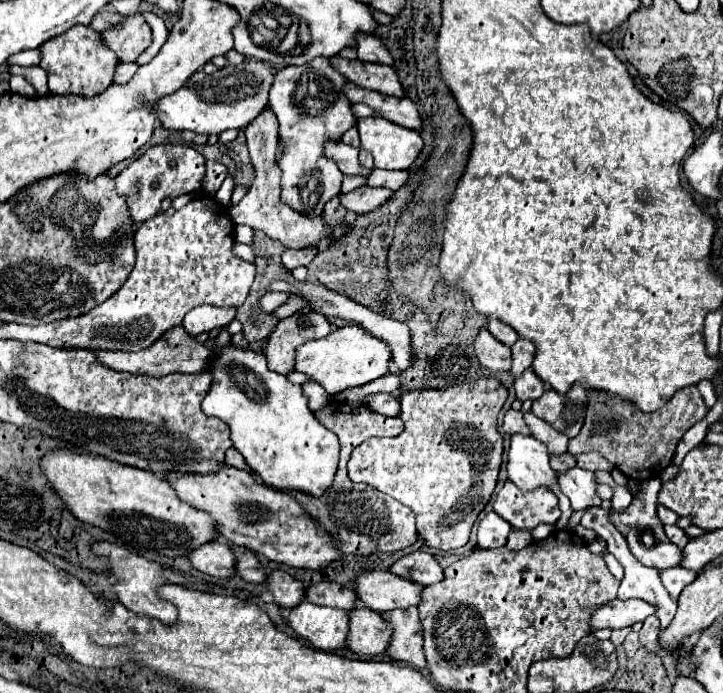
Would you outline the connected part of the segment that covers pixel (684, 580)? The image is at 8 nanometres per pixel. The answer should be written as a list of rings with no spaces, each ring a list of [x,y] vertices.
[[[688,568],[662,570],[662,572],[660,572],[660,578],[662,578],[664,588],[666,588],[668,594],[672,596],[672,600],[676,600],[678,594],[684,590],[684,586],[688,586],[688,584],[696,578],[696,572],[692,572],[692,570],[688,570]]]

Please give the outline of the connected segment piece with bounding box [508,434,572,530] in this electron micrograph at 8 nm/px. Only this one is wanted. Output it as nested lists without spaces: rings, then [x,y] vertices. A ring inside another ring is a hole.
[[[514,434],[510,452],[508,452],[508,478],[520,488],[520,490],[536,490],[536,488],[548,488],[559,499],[562,516],[555,527],[564,529],[572,514],[570,500],[562,494],[558,482],[558,474],[548,464],[550,454],[542,442],[538,442],[534,436],[522,436]]]

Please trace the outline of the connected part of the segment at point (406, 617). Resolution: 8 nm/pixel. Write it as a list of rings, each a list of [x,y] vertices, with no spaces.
[[[418,608],[392,610],[382,616],[394,626],[394,634],[388,644],[386,654],[392,660],[406,662],[418,670],[426,668],[426,656],[422,650],[422,624],[418,618]]]

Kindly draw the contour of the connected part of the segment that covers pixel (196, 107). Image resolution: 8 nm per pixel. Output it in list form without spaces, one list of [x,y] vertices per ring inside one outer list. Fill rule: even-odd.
[[[244,60],[238,66],[224,66],[214,74],[198,72],[186,86],[154,106],[158,120],[168,130],[192,130],[198,134],[220,134],[228,128],[242,130],[268,108],[268,92],[274,82],[274,68],[260,60]]]

